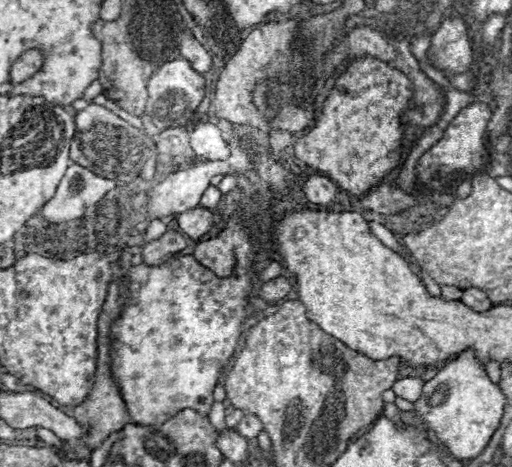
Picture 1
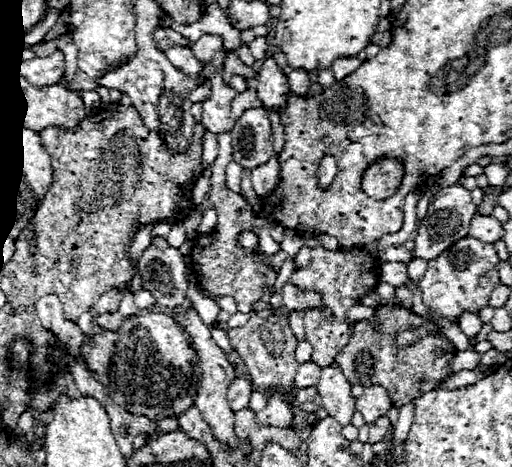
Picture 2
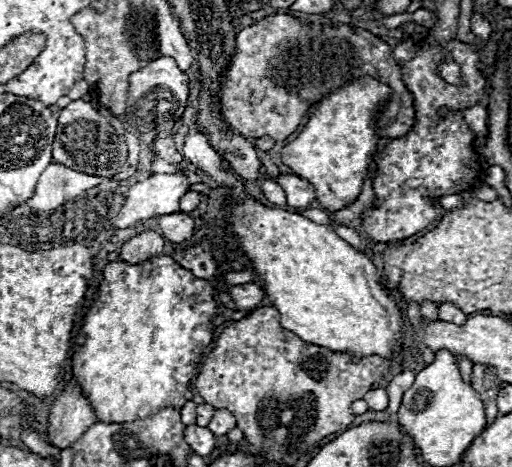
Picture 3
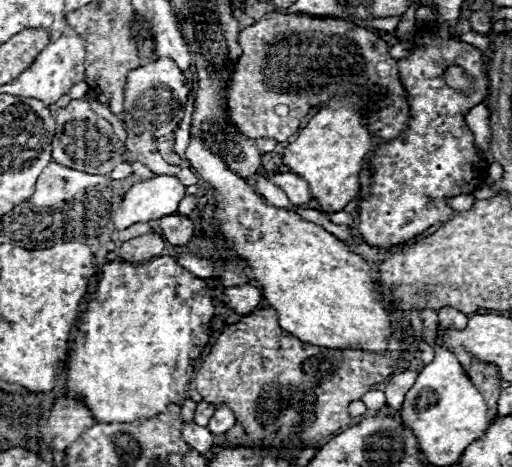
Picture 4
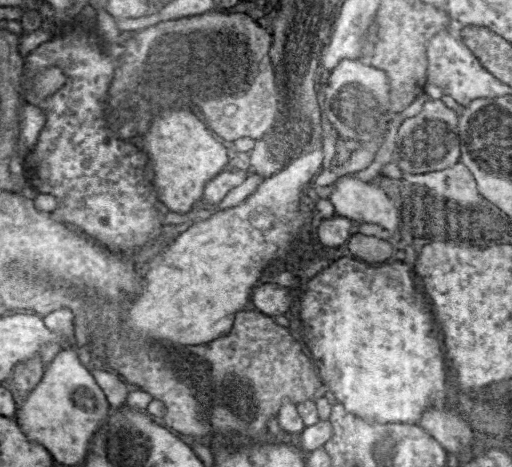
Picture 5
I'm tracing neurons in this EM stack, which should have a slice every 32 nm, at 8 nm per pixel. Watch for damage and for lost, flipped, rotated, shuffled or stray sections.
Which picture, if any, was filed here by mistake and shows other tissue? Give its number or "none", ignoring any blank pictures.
2

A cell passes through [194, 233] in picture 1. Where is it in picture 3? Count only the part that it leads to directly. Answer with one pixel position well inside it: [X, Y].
[178, 228]

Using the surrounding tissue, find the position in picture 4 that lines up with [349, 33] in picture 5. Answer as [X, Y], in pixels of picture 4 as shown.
[162, 33]

